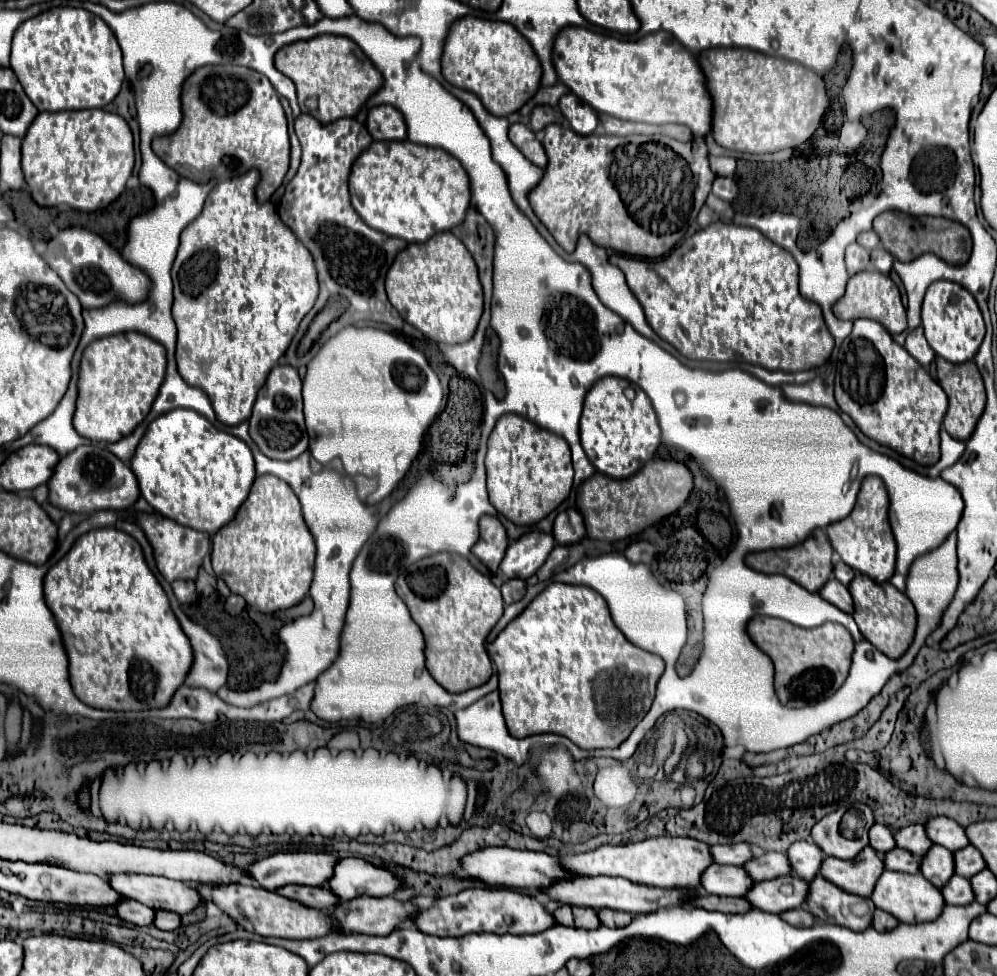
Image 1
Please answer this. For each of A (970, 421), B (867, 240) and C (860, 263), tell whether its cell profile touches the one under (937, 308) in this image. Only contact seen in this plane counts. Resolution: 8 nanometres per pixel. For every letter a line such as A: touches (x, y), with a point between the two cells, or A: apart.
A: touches (953, 363)
B: apart
C: apart

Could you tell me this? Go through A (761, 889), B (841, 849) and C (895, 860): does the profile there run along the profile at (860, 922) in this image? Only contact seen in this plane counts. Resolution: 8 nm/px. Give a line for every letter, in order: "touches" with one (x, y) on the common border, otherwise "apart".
A: touches (807, 894)
B: apart
C: apart

